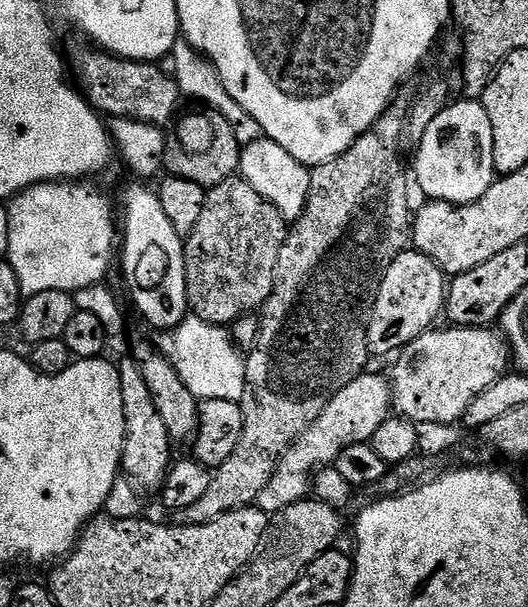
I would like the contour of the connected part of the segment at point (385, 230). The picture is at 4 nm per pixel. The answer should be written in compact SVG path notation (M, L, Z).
M392 104L388 106L387 111L381 114L379 119L344 154L311 170L307 203L303 209L303 214L290 227L285 244L277 256L273 292L269 296L267 303L261 308L259 335L255 337L255 345L250 347L245 358L247 363L247 383L245 384L245 392L241 403L243 408L241 440L237 440L237 448L233 452L233 456L229 456L229 460L225 460L225 464L214 467L211 476L211 490L205 492L205 496L201 496L201 500L197 500L197 504L192 504L191 507L178 511L177 518L182 525L196 526L197 524L205 524L206 522L217 520L225 512L233 512L246 506L256 505L261 492L265 492L265 484L269 484L277 464L283 458L284 452L310 428L313 420L317 420L317 416L321 416L321 412L325 412L325 404L329 404L329 400L333 400L333 396L337 396L337 392L341 392L341 388L345 388L345 384L353 384L353 380L357 380L368 369L367 329L377 300L377 292L381 288L381 280L385 276L385 272L393 264L393 260L397 260L397 256L404 254L412 245L413 206L407 203L407 178L403 175L403 161L405 161L405 158L399 149L401 128L407 120L408 113L409 110L406 105Z

